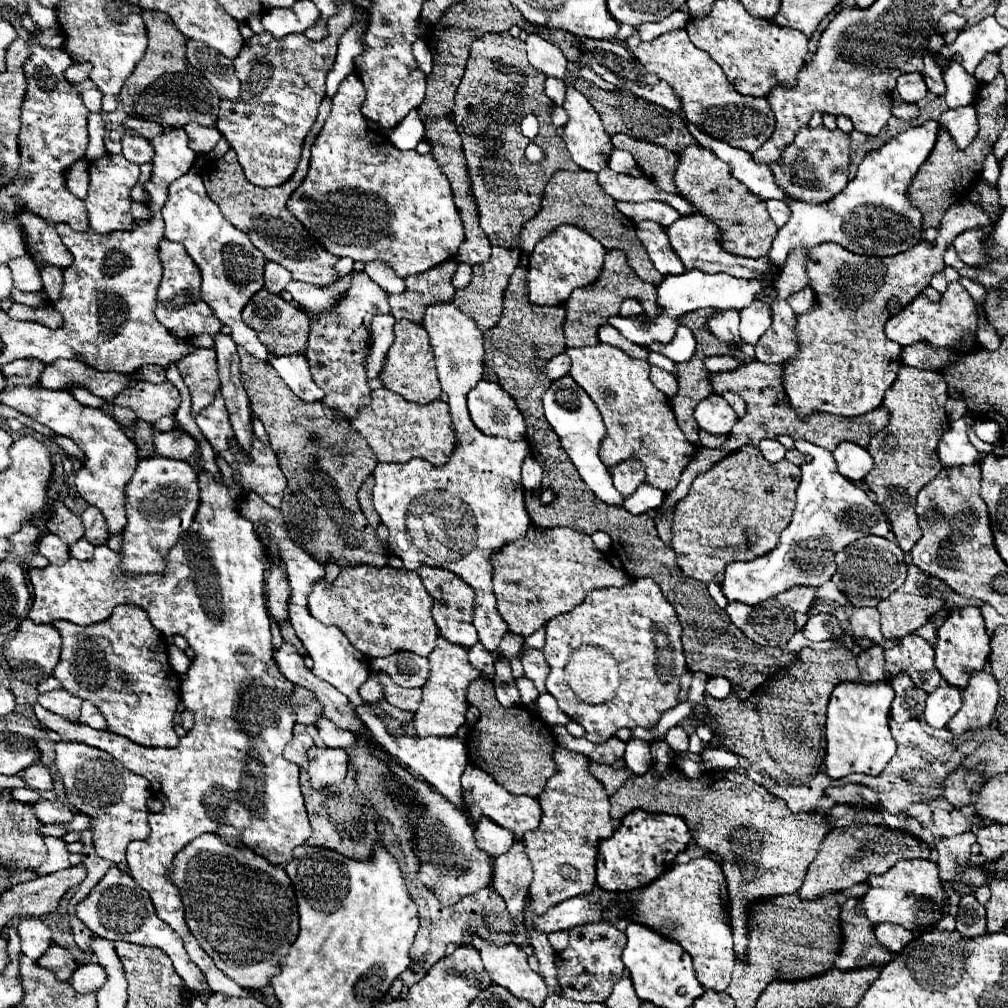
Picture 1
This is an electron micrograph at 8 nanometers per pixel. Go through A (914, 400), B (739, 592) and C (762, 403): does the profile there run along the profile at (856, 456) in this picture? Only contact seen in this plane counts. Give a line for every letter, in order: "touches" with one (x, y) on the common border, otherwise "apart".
A: touches (872, 460)
B: touches (838, 469)
C: touches (852, 442)

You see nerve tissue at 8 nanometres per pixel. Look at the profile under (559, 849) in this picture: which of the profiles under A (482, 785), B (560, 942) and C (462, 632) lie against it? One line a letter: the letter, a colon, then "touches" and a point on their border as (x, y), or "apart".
A: touches (539, 820)
B: touches (550, 943)
C: apart

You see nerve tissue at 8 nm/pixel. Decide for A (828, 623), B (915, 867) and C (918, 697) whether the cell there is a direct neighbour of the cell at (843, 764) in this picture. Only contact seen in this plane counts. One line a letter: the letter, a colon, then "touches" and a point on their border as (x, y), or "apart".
A: apart
B: apart
C: touches (893, 696)

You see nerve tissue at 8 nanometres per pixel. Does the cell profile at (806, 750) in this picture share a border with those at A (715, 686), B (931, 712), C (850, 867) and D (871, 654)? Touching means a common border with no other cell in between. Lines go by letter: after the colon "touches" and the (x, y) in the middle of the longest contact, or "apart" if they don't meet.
A: touches (717, 698)
B: apart
C: apart
D: touches (857, 668)

